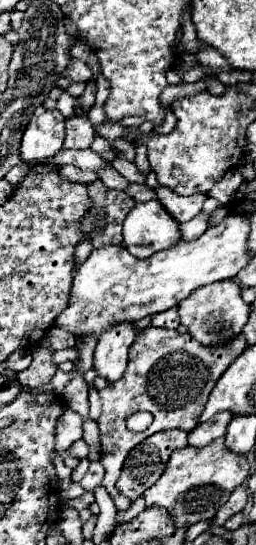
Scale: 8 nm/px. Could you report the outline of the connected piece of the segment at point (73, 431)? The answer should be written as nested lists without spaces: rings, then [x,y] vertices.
[[[66,407],[64,415],[58,419],[58,427],[56,427],[56,453],[62,457],[62,461],[70,469],[75,469],[80,462],[78,457],[70,455],[70,447],[72,447],[74,441],[82,439],[82,435],[84,435],[82,425],[84,425],[82,415],[72,411],[70,407]]]

